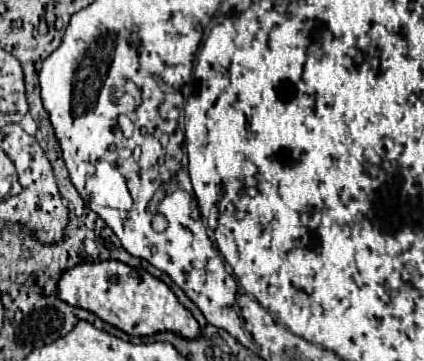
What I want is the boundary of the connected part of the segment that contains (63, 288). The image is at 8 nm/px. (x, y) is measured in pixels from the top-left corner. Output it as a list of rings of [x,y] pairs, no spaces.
[[[120,261],[80,263],[64,271],[58,283],[58,295],[68,305],[92,311],[102,321],[134,337],[150,337],[162,331],[178,333],[184,339],[198,339],[202,335],[198,321],[184,305],[180,305],[166,283],[144,269],[134,269]]]

